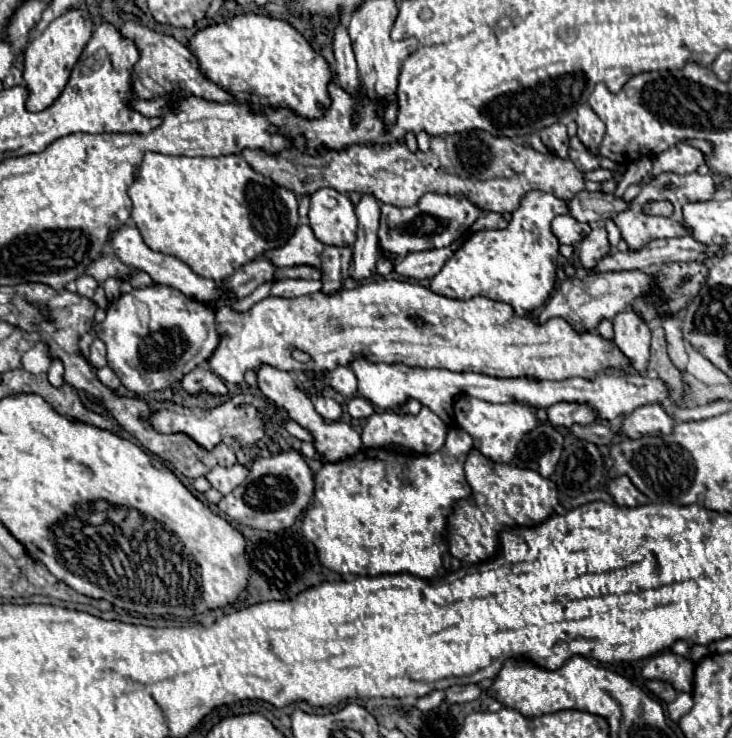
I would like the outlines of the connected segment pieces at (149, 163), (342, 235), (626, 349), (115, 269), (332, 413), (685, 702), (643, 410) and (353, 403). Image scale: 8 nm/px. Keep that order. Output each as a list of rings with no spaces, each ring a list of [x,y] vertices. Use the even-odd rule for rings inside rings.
[[[147,152],[139,168],[139,176],[129,186],[127,194],[133,202],[131,218],[139,228],[145,244],[151,250],[183,260],[199,276],[211,278],[215,282],[225,280],[243,264],[265,256],[265,252],[281,248],[295,234],[295,228],[299,228],[299,198],[291,190],[279,188],[269,176],[255,172],[239,154],[189,158]]]
[[[321,188],[311,194],[308,213],[311,230],[317,240],[329,246],[353,246],[357,234],[357,216],[349,196],[333,188]]]
[[[633,310],[619,312],[613,318],[613,326],[615,326],[613,340],[621,348],[621,352],[633,360],[633,368],[635,370],[647,368],[651,332],[643,316],[639,316],[639,312],[633,312]]]
[[[105,252],[97,262],[93,262],[87,268],[87,274],[91,274],[97,282],[105,282],[111,276],[115,276],[115,278],[129,276],[129,268],[121,260],[117,260],[111,252]]]
[[[319,396],[317,400],[315,400],[315,410],[323,416],[323,420],[327,420],[327,422],[337,422],[339,418],[341,418],[341,414],[343,414],[343,410],[341,410],[341,406],[333,400],[333,398],[329,398],[329,396]]]
[[[679,692],[679,696],[667,706],[667,712],[669,712],[669,718],[671,720],[679,720],[683,714],[687,714],[689,710],[693,708],[693,698],[689,692]]]
[[[647,404],[637,408],[631,416],[623,420],[623,432],[629,438],[639,438],[639,434],[651,434],[651,436],[661,436],[661,434],[671,434],[675,428],[675,418],[665,412],[659,404]]]
[[[353,396],[353,398],[347,402],[347,410],[349,410],[351,418],[357,418],[357,420],[365,420],[365,418],[369,418],[369,416],[375,412],[373,404],[371,404],[369,400],[361,398],[361,396]]]

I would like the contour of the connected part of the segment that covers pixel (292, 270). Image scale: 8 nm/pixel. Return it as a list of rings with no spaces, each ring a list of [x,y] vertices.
[[[309,264],[303,266],[289,266],[289,268],[281,268],[275,274],[277,278],[307,278],[307,280],[317,280],[321,276],[321,270]]]

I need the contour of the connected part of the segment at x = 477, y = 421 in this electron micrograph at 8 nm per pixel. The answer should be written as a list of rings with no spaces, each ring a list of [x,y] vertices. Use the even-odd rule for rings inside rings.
[[[463,396],[453,406],[455,424],[463,428],[473,438],[473,448],[479,450],[485,458],[497,464],[509,464],[515,456],[519,440],[537,426],[537,416],[529,410],[529,406],[521,402],[507,402],[507,404],[491,404],[479,398]]]

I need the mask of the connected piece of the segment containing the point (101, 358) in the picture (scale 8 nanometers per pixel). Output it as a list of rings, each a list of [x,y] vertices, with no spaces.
[[[95,338],[95,342],[91,344],[91,356],[89,356],[91,364],[93,364],[95,368],[103,368],[103,366],[107,364],[107,360],[105,360],[105,354],[107,354],[107,348],[105,348],[103,340]]]

